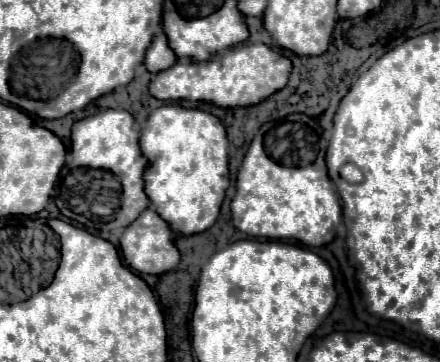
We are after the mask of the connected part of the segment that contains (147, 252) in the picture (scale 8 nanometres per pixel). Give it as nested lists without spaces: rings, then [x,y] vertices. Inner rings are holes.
[[[152,209],[142,211],[140,217],[126,227],[126,231],[120,239],[120,251],[124,255],[126,265],[132,267],[138,273],[160,275],[160,273],[166,273],[166,271],[174,269],[180,261],[180,253],[178,253],[178,249],[174,247],[174,243],[170,239],[168,225]]]

